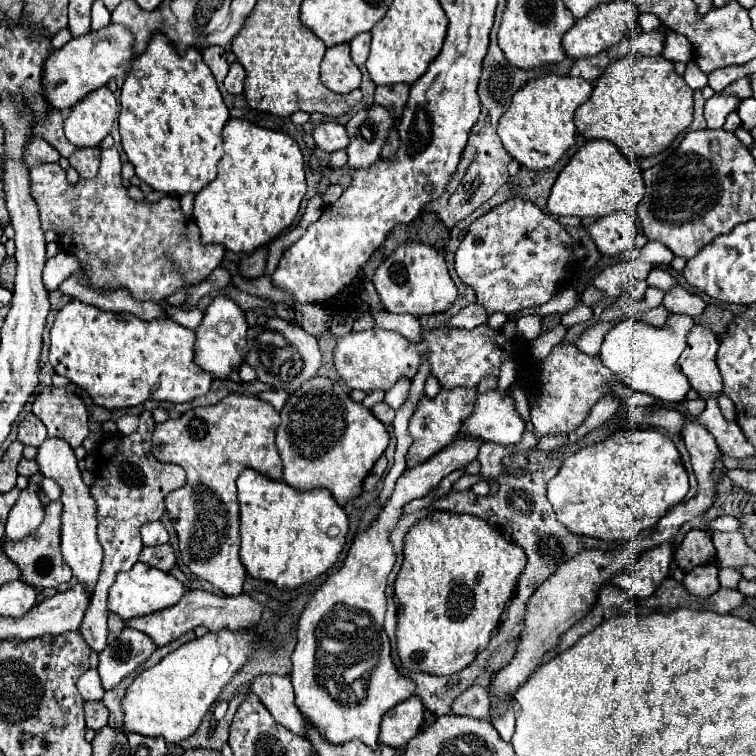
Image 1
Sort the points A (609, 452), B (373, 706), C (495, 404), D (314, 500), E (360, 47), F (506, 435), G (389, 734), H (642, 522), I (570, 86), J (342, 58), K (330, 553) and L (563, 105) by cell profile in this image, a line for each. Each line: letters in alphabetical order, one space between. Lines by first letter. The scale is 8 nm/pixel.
A H
B
C F
D K
E
G
I L
J

